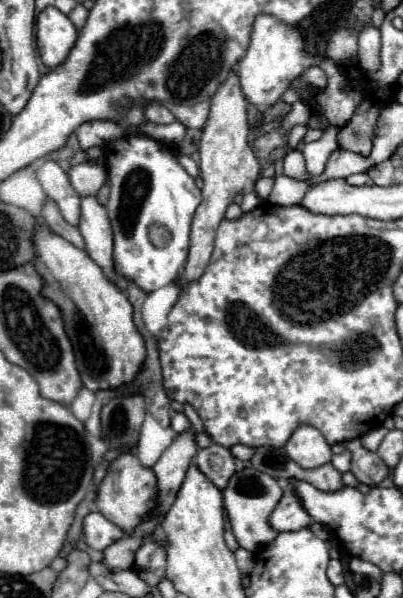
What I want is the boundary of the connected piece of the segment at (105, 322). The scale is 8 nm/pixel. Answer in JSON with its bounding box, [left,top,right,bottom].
[36,228,146,390]

